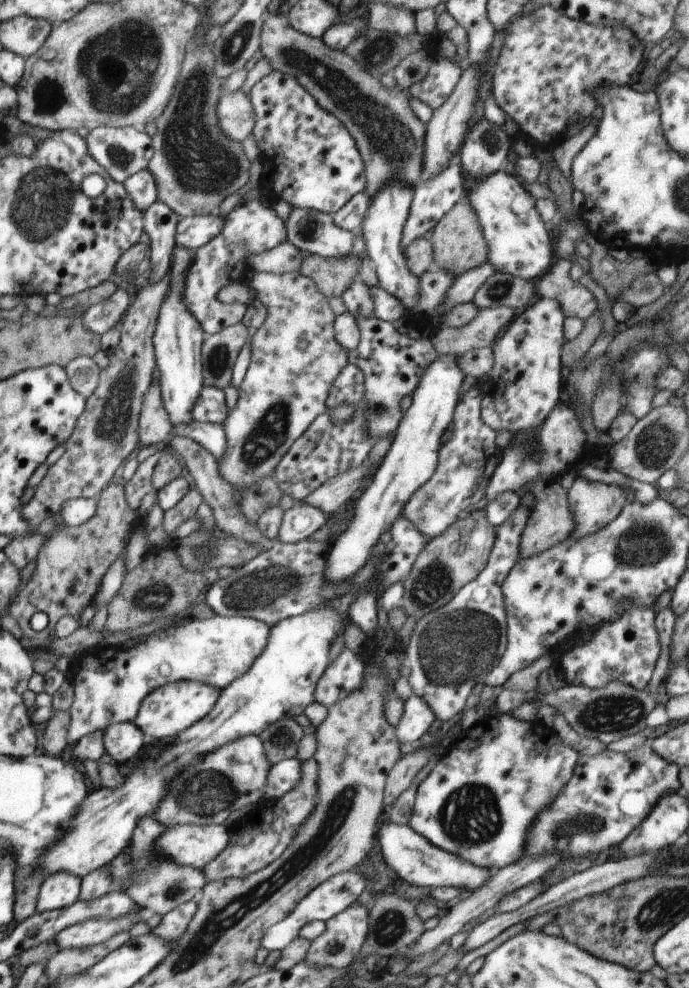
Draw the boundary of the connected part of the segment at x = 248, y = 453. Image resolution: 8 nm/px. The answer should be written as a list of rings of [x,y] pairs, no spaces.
[[[260,272],[252,275],[248,288],[256,290],[257,298],[266,306],[267,316],[260,328],[251,331],[250,365],[244,382],[240,384],[238,402],[222,424],[226,434],[226,450],[220,462],[217,462],[222,478],[234,486],[234,496],[238,500],[242,500],[242,494],[252,484],[273,474],[292,444],[302,437],[318,416],[326,412],[330,388],[338,374],[348,365],[348,351],[334,338],[332,324],[335,315],[329,300],[310,278],[300,272]]]

